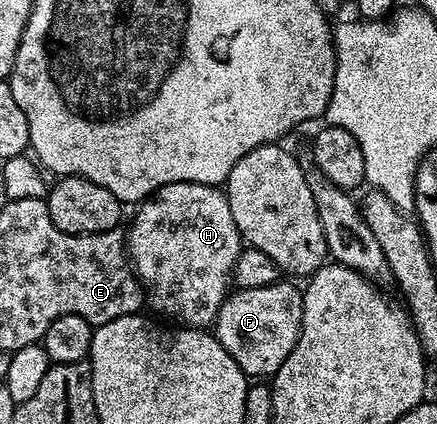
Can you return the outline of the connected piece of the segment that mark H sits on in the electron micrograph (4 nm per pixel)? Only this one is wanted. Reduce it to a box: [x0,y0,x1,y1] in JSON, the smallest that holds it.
[127,181,243,329]

